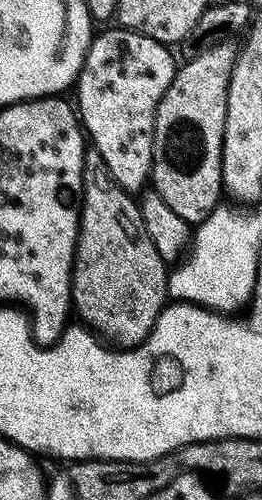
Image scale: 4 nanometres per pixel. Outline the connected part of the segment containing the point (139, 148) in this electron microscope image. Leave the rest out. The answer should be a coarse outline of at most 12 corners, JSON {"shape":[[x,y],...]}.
{"shape":[[135,29],[93,36],[74,86],[85,134],[136,195],[178,62]]}

